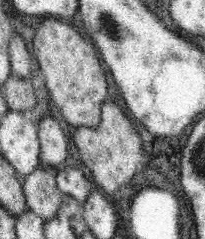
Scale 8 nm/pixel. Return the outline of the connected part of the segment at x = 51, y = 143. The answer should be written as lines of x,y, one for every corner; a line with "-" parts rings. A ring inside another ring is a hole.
45,116
40,120
38,140
40,141
41,162
45,161
46,165
53,165
53,167
65,163
69,153
69,143
57,120
50,116

